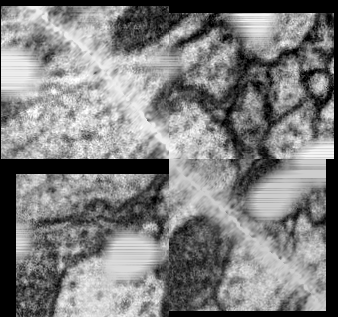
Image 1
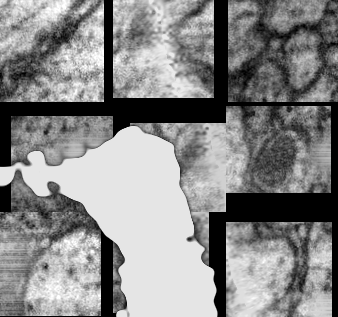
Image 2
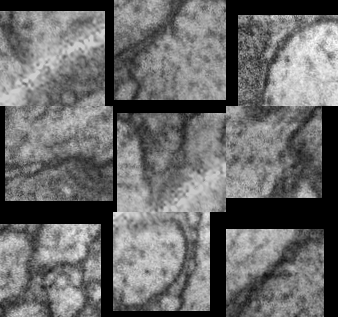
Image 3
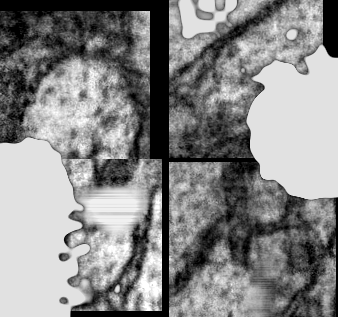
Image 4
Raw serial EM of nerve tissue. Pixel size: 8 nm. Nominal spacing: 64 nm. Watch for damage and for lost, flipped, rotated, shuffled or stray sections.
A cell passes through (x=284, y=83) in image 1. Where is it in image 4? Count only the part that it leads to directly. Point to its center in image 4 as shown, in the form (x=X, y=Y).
(x=319, y=209)

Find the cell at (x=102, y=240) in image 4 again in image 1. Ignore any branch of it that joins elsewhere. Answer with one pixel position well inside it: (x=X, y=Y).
(x=258, y=279)

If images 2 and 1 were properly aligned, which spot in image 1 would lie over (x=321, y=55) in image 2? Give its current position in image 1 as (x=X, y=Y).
(x=309, y=74)

